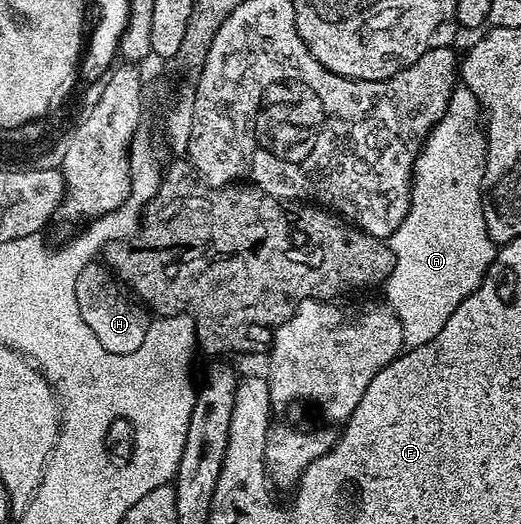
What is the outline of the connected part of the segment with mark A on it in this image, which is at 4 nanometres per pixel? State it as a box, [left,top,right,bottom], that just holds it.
[384,85,496,348]

